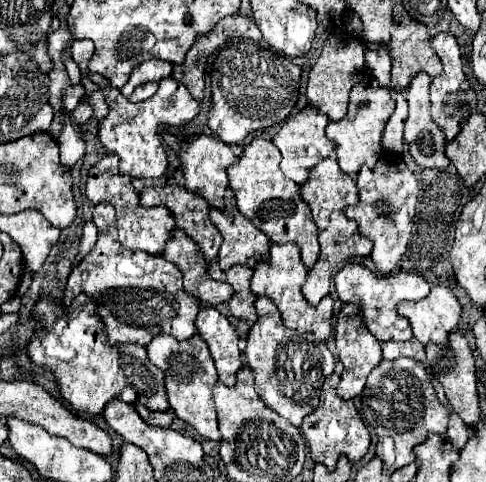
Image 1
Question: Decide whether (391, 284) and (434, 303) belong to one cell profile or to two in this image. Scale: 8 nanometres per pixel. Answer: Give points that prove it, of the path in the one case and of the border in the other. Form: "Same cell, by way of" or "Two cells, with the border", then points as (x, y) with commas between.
Two cells, with the border (413, 338), (410, 322), (397, 312), (397, 304), (402, 301), (422, 301), (422, 299), (425, 299), (430, 294), (431, 286)

